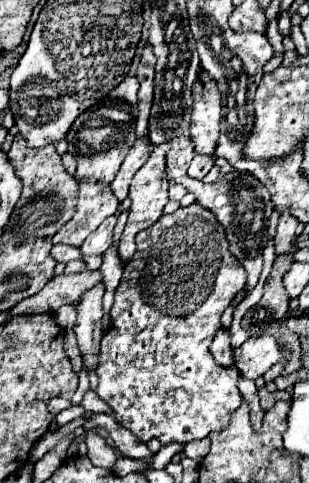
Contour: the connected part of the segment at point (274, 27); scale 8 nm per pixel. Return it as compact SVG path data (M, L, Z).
M272 20L267 28L266 37L273 47L274 55L282 56L284 54L283 36L278 31L278 20Z

